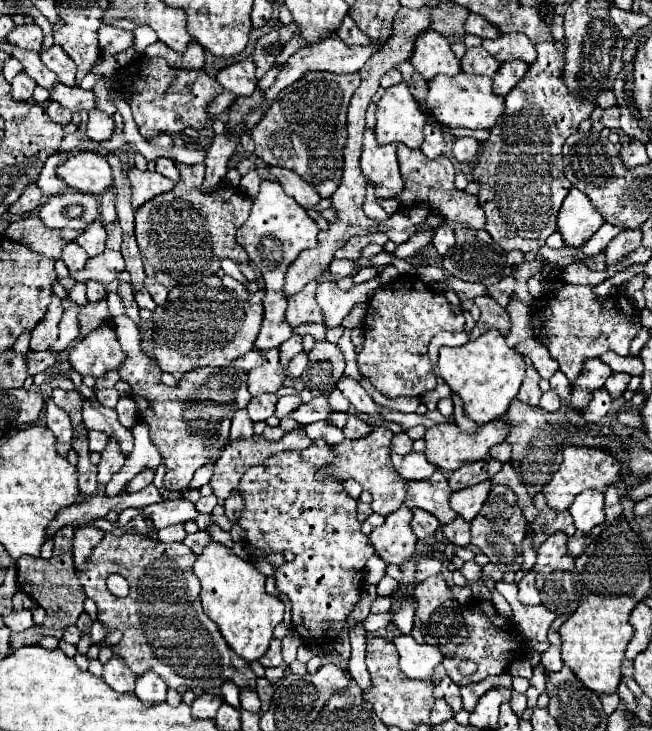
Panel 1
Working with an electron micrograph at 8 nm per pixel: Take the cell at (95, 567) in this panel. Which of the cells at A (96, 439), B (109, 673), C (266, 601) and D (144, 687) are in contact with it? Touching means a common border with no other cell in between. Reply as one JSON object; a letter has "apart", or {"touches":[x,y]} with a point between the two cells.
{"A":"apart","B":{"touches":[125,663]},"C":{"touches":[211,618]},"D":{"touches":[157,674]}}

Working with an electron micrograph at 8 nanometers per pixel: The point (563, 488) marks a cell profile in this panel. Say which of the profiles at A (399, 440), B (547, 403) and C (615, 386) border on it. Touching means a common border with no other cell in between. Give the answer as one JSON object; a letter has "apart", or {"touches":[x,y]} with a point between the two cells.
{"A":"apart","B":"apart","C":"apart"}

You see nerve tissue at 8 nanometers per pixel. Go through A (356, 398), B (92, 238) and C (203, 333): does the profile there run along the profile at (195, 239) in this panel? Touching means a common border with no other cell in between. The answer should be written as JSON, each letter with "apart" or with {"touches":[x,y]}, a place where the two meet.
{"A":"apart","B":"apart","C":{"touches":[192,283]}}

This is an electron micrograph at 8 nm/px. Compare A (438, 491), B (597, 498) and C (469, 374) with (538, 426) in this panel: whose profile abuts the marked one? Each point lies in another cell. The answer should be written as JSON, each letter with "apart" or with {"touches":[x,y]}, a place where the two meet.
{"A":"apart","B":"apart","C":{"touches":[509,405]}}

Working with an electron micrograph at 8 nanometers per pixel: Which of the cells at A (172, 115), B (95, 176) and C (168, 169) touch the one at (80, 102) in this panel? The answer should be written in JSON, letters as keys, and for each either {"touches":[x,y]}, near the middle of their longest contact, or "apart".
{"A":"apart","B":"apart","C":"apart"}

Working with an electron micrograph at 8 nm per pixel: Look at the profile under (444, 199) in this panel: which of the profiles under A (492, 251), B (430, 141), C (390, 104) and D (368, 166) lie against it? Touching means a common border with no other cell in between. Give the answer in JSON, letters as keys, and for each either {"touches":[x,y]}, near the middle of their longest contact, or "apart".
{"A":{"touches":[474,228]},"B":{"touches":[427,156]},"C":{"touches":[408,146]},"D":{"touches":[399,172]}}

